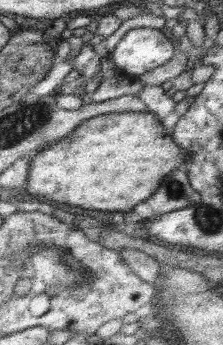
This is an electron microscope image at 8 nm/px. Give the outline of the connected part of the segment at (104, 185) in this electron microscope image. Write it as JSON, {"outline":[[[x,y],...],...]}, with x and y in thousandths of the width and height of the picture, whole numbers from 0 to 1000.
{"outline":[[[534,325],[439,330],[354,359],[247,417],[188,429],[139,452],[130,504],[103,559],[193,568],[238,586],[354,597],[372,609],[444,609],[444,614],[587,614],[619,586],[668,574],[704,545],[717,516],[749,510],[803,475],[830,472],[839,443],[776,414],[771,377],[726,368],[722,351],[686,328]]]}

